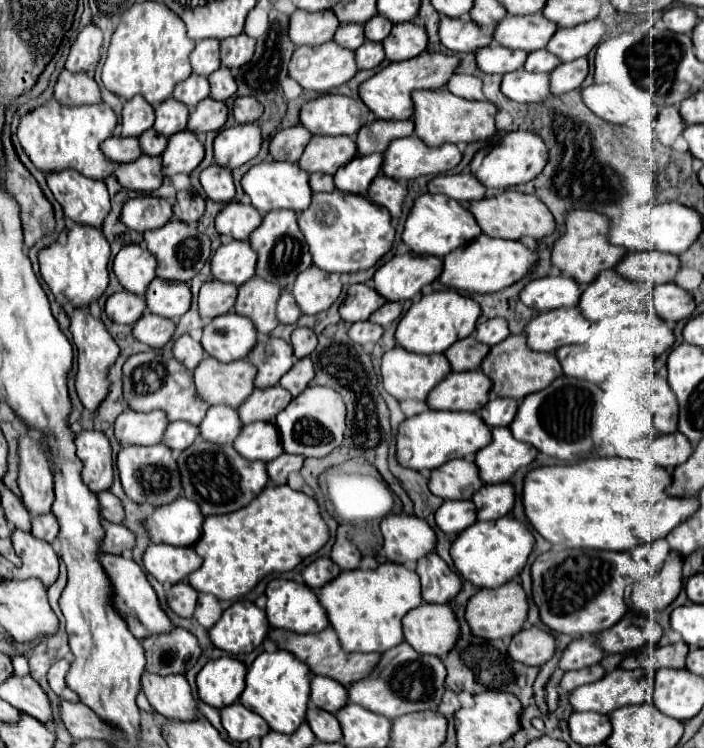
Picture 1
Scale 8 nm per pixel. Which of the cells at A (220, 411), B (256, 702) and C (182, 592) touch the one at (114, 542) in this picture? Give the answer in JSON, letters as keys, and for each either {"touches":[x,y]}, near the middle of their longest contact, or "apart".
{"A":"apart","B":"apart","C":"apart"}

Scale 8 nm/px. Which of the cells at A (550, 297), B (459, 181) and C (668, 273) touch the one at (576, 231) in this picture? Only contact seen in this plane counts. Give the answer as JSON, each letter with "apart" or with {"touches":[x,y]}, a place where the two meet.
{"A":{"touches":[578,282]},"B":"apart","C":{"touches":[621,260]}}

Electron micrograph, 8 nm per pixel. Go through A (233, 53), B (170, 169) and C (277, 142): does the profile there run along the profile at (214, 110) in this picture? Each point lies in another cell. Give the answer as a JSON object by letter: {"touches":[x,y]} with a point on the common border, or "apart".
{"A":"apart","B":{"touches":[193,131]},"C":"apart"}

